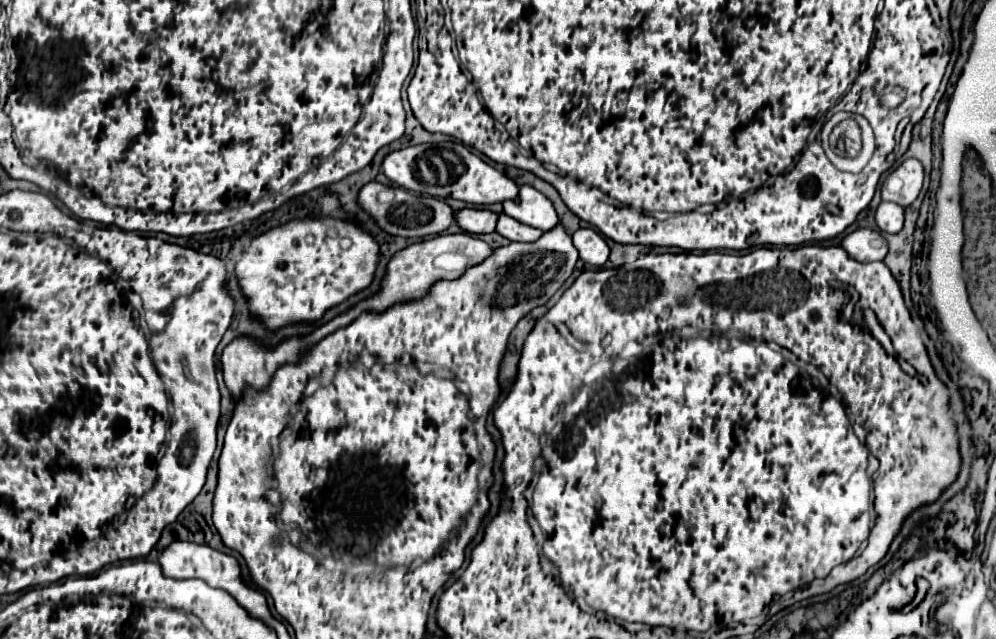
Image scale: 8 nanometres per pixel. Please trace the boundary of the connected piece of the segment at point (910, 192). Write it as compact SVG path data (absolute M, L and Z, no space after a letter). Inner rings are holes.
M916 158L904 160L882 184L882 200L910 206L924 184L924 166Z

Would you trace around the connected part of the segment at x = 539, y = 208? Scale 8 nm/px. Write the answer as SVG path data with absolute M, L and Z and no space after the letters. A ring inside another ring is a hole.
M520 186L518 198L504 202L504 214L532 228L540 228L542 232L548 232L558 224L552 202L532 186Z

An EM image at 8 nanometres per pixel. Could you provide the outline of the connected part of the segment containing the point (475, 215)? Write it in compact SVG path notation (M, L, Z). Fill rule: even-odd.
M478 208L478 210L460 210L456 212L456 222L460 224L460 228L464 232L472 232L472 234L488 234L496 230L496 222L498 222L498 214Z

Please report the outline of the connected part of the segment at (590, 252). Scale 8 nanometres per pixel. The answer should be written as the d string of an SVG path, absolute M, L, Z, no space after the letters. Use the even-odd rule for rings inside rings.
M580 228L574 232L572 238L574 238L576 250L580 252L580 258L586 264L602 266L608 260L610 248L608 248L606 240L598 232L594 232L592 228Z

